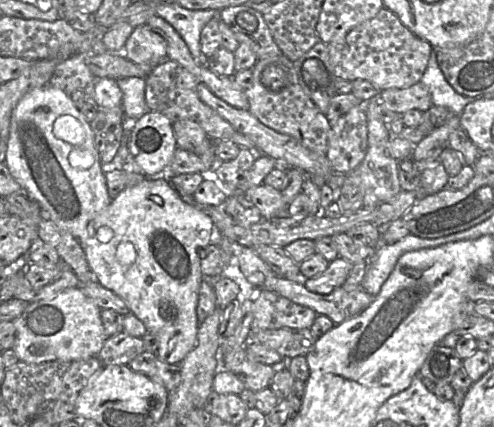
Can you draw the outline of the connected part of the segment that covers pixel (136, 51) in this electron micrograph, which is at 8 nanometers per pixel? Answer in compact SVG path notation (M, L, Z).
M147 25L134 28L122 54L137 64L157 66L168 59L165 40Z

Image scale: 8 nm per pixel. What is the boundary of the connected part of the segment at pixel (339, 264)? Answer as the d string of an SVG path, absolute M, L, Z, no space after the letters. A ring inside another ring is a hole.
M337 257L329 262L325 271L305 279L303 285L311 292L330 294L336 288L342 287L352 268L353 263L342 257Z

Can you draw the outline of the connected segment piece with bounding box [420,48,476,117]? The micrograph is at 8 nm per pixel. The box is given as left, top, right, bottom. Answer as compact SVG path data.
M435 48L432 50L427 68L420 82L429 89L434 106L446 107L452 114L459 117L463 113L464 108L476 99L457 93L449 84L438 65Z

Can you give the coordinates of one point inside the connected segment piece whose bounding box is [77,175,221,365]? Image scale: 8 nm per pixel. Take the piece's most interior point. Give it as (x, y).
(144, 246)

